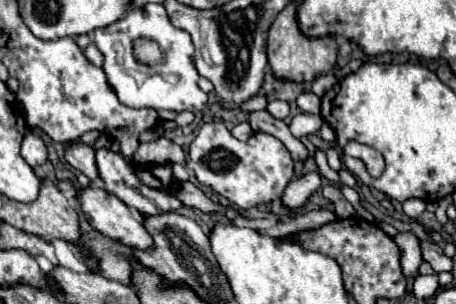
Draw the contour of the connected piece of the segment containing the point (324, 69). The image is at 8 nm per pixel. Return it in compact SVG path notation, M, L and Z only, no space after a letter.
M289 3L273 21L269 29L269 39L267 39L267 59L273 75L277 79L287 79L287 81L297 81L297 83L311 83L319 75L325 75L333 69L337 61L337 51L335 51L335 39L333 37L323 37L323 39L309 39L299 31L297 17L295 17L295 3Z

